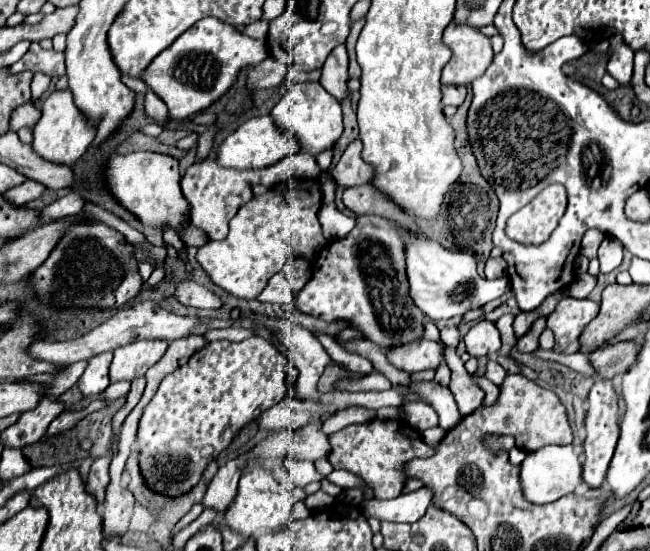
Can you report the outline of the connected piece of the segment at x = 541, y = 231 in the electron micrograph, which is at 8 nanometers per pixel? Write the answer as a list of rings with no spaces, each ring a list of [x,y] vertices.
[[[552,184],[508,218],[506,234],[520,244],[542,244],[556,230],[566,206],[568,194],[564,186]]]

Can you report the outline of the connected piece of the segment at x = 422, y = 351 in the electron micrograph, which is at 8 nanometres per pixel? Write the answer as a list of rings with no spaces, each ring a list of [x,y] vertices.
[[[420,336],[420,342],[412,342],[412,346],[394,346],[384,350],[390,364],[412,374],[424,368],[438,368],[440,364],[440,346],[432,340]]]

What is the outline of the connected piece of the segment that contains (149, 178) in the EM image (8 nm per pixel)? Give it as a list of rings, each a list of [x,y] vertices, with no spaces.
[[[132,152],[126,156],[112,154],[108,162],[108,188],[110,192],[144,224],[162,228],[170,224],[178,230],[178,224],[188,214],[188,202],[178,186],[178,160],[158,152]]]

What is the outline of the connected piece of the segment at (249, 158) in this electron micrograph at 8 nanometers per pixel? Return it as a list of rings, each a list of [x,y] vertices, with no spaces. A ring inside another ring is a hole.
[[[258,116],[246,120],[238,130],[234,130],[218,148],[216,152],[216,164],[224,168],[236,168],[236,170],[248,170],[248,168],[266,168],[282,160],[284,156],[298,150],[298,142],[292,136],[286,136],[274,126],[274,120],[270,116]]]

